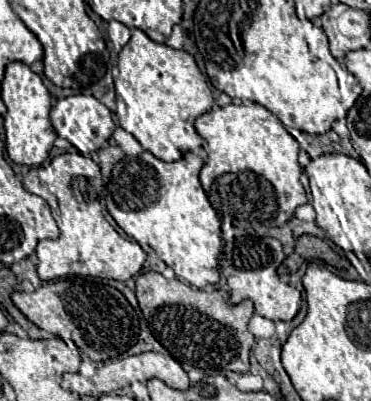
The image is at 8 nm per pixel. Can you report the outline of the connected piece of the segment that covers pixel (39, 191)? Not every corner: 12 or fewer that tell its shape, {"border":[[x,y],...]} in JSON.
{"border":[[81,153],[31,167],[59,239],[39,241],[43,281],[127,281],[147,253],[101,213],[99,167]]}

